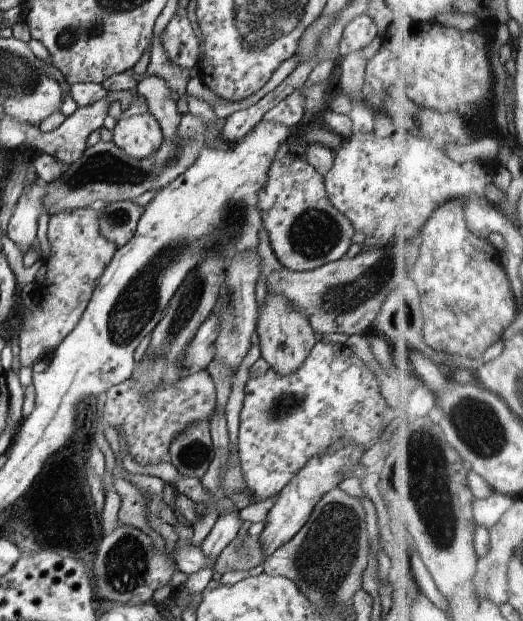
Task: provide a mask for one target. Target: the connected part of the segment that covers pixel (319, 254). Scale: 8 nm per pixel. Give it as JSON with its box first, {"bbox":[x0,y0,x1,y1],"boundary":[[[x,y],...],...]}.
{"bbox":[257,148,356,271],"boundary":[[[285,148],[278,151],[267,173],[267,183],[263,185],[258,196],[257,205],[263,218],[263,226],[268,232],[277,258],[286,268],[293,271],[309,271],[337,261],[348,252],[352,236],[356,232],[355,226],[327,198],[325,178],[316,172],[306,159],[290,157]]]}

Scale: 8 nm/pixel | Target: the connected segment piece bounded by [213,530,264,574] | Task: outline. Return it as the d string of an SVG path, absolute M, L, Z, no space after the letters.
M244 530L224 547L213 564L213 570L223 574L232 570L247 570L262 562L261 547Z

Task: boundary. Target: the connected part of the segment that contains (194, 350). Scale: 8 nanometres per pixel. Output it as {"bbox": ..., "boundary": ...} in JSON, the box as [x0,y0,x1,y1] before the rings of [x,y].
{"bbox":[181,313,219,370],"boundary":[[[214,313],[200,325],[196,336],[188,345],[181,365],[184,370],[202,370],[215,356],[215,342],[219,335],[219,316]]]}

